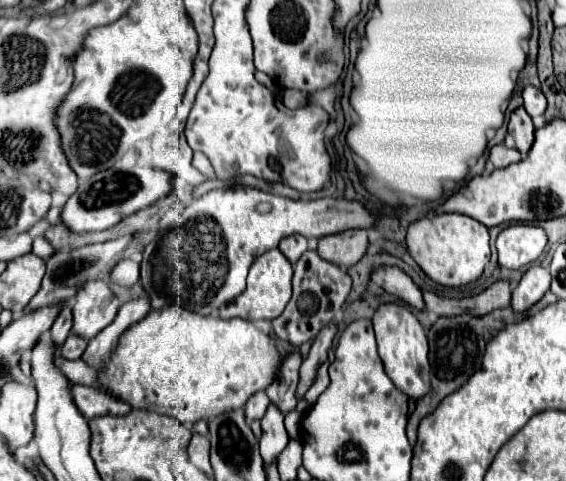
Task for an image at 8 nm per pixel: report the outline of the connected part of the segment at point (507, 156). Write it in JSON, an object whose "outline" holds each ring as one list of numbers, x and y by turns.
{"outline":[[502,143,500,145,494,145,490,149,490,155,488,155,488,161,486,161,486,171,492,173,494,169,502,169,502,167,508,167,516,161,520,161,522,155,516,151,516,149,508,149,504,147]]}

